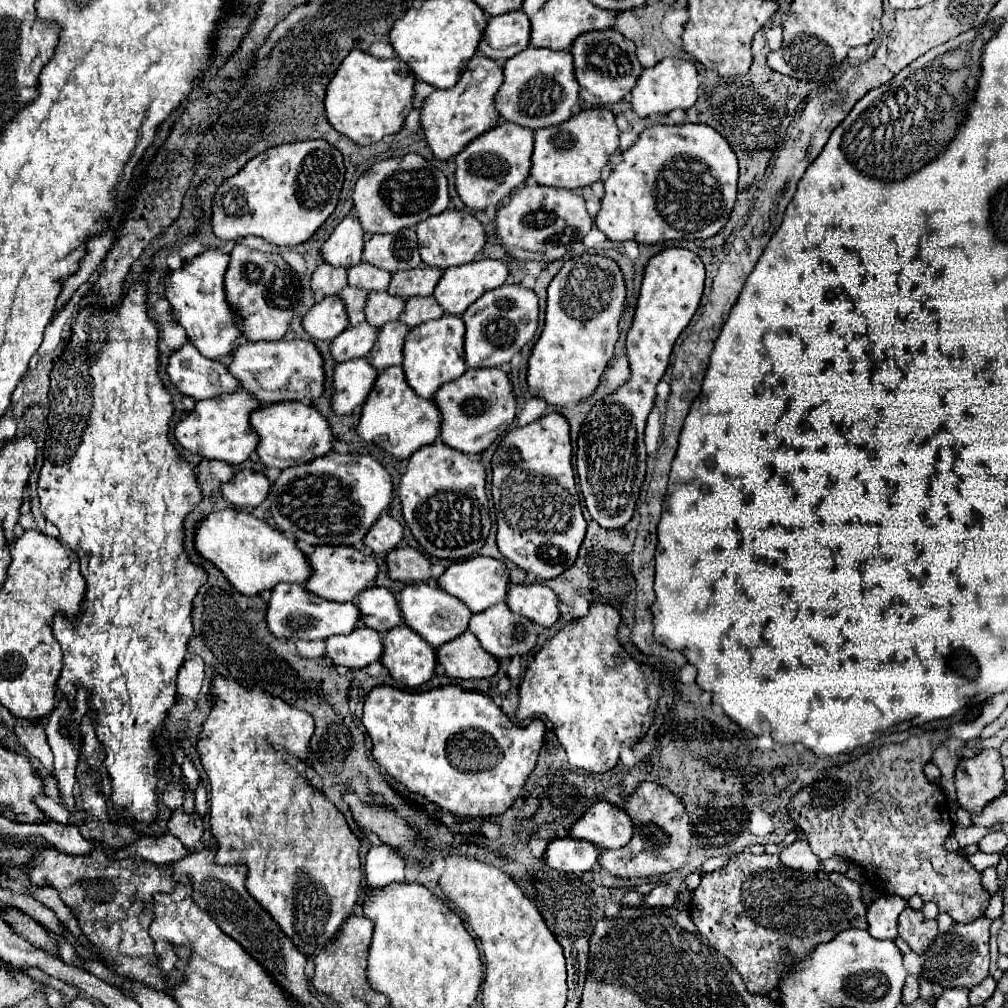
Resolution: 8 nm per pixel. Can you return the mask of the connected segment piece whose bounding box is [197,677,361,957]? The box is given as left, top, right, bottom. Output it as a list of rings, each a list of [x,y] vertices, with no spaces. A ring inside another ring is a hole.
[[[213,677],[213,709],[209,713],[209,719],[203,725],[201,731],[201,739],[199,739],[199,753],[203,759],[203,769],[205,775],[211,783],[211,831],[215,835],[215,839],[219,841],[219,851],[215,855],[215,861],[219,865],[245,865],[247,871],[247,891],[249,895],[267,911],[271,913],[271,917],[277,921],[277,925],[283,929],[283,933],[297,945],[297,949],[305,955],[305,957],[313,957],[319,949],[325,947],[325,943],[333,941],[341,929],[341,925],[345,923],[345,919],[353,913],[353,907],[357,905],[359,899],[359,891],[361,891],[361,863],[359,863],[359,839],[351,833],[345,817],[335,809],[333,803],[329,803],[319,791],[315,791],[309,781],[307,781],[307,773],[299,771],[293,763],[291,757],[299,759],[305,763],[305,767],[311,767],[311,755],[309,755],[309,739],[315,731],[313,725],[313,717],[305,711],[299,711],[291,705],[287,705],[285,701],[271,697],[269,693],[261,691],[261,689],[247,689],[243,685],[239,685],[237,681],[231,679],[221,679],[221,677]]]

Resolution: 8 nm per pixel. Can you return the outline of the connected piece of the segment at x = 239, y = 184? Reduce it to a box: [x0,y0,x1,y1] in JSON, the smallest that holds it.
[213,139,343,247]

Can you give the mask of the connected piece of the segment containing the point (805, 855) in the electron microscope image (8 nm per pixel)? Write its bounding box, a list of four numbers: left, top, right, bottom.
[781,839,821,873]

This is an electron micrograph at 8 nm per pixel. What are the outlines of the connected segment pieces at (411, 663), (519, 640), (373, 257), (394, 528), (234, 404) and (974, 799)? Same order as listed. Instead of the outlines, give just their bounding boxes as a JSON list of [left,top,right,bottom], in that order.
[[381,625,437,689],[469,603,537,657],[363,229,421,273],[365,513,403,553],[175,389,263,465],[955,751,1005,813]]

